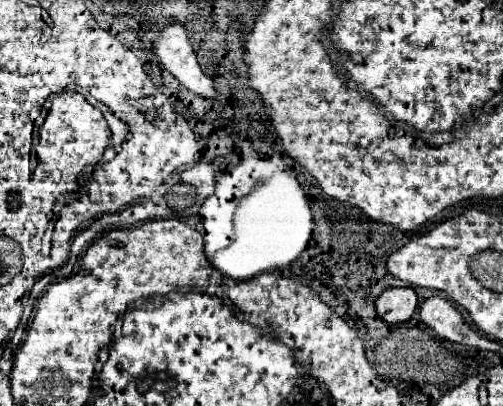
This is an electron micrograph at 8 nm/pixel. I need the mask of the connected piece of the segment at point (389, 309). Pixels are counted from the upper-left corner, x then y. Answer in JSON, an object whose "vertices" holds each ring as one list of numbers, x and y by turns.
{"vertices":[[400,287,400,289,386,289,378,299,376,299,376,309,378,315,388,323,406,323,412,319,414,311,418,307,418,297,410,287]]}

